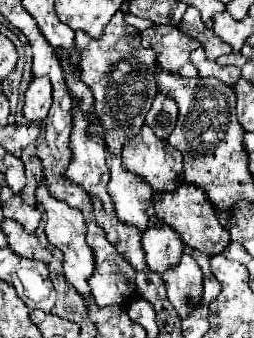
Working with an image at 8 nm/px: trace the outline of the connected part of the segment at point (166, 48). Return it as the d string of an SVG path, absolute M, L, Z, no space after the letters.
M172 25L150 27L142 33L142 45L154 49L158 63L170 73L198 77L196 67L190 63L190 53L196 47L200 47L200 43L190 35L184 35L178 27Z

